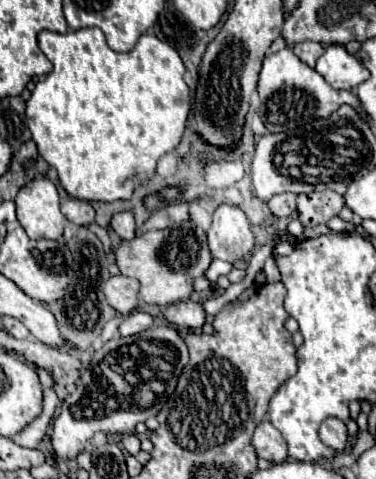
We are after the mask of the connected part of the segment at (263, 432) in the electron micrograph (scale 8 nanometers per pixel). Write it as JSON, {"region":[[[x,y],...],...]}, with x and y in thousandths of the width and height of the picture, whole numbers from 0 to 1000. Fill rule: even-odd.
{"region":[[[702,875],[686,887],[686,896],[676,900],[670,929],[676,929],[686,954],[697,954],[697,958],[707,958],[718,967],[750,967],[750,962],[766,958],[761,921],[739,904],[739,896],[723,891],[723,883],[713,875]]]}

